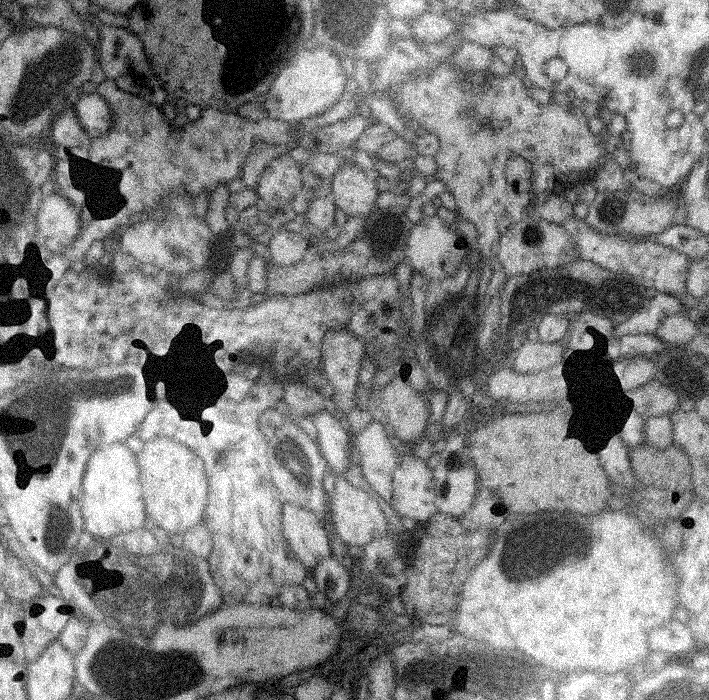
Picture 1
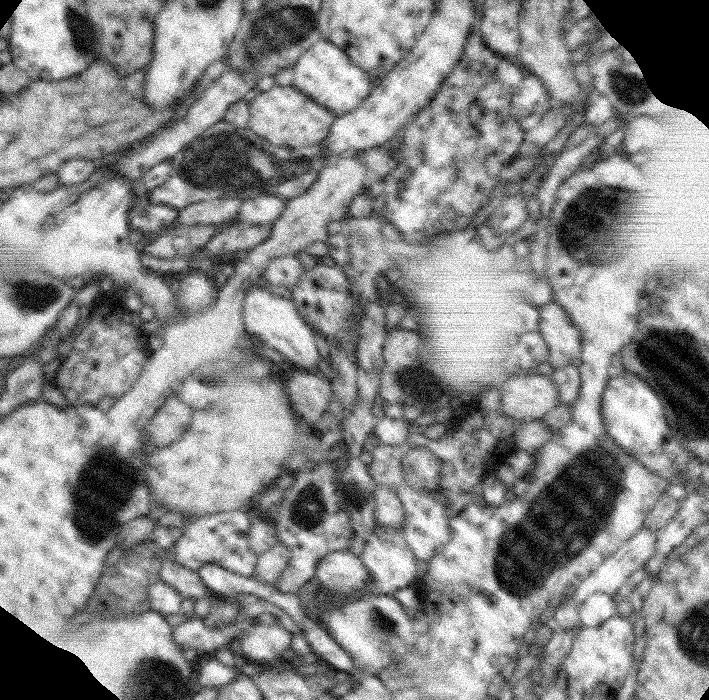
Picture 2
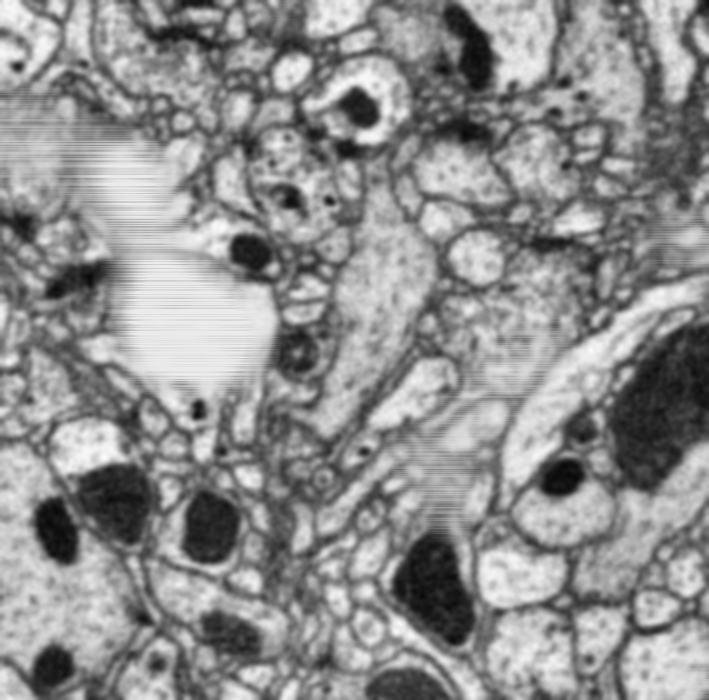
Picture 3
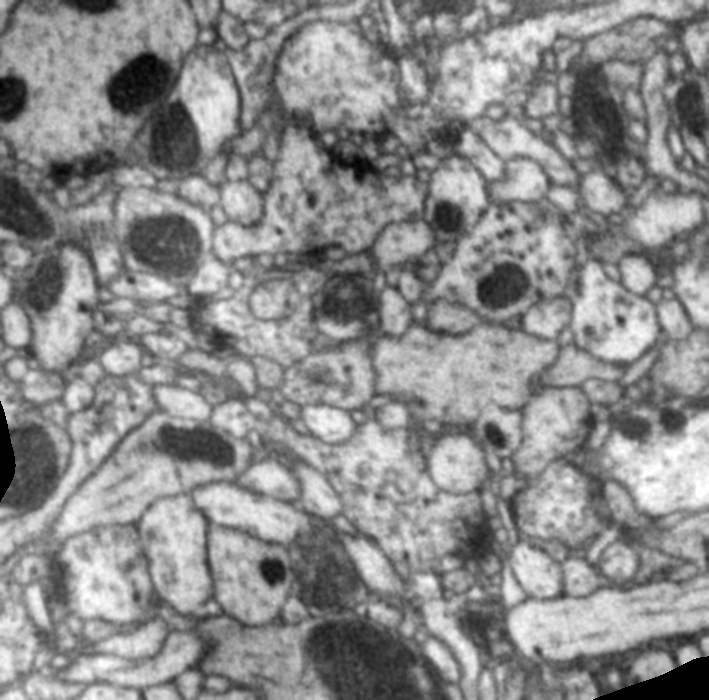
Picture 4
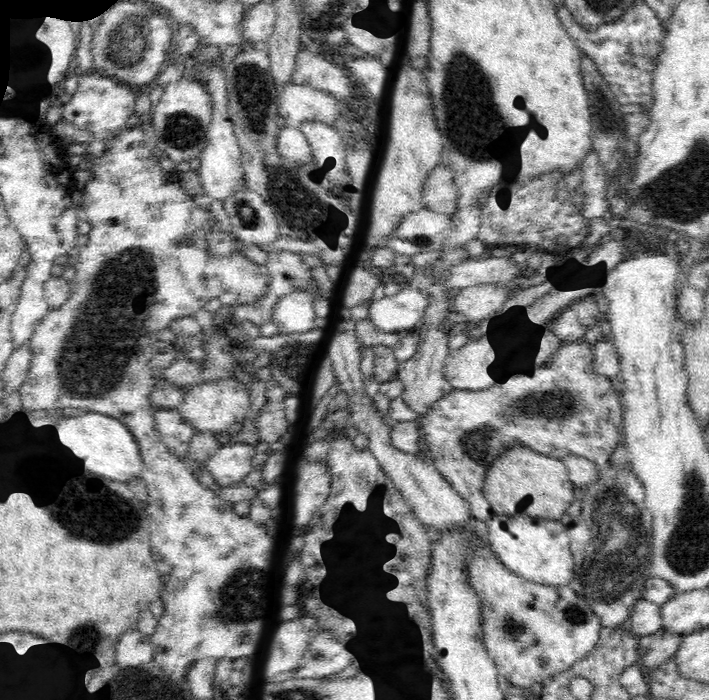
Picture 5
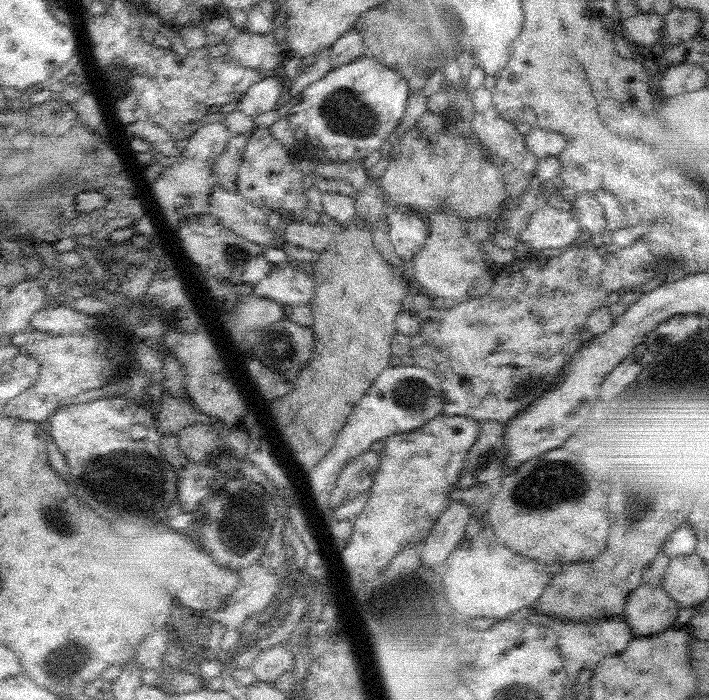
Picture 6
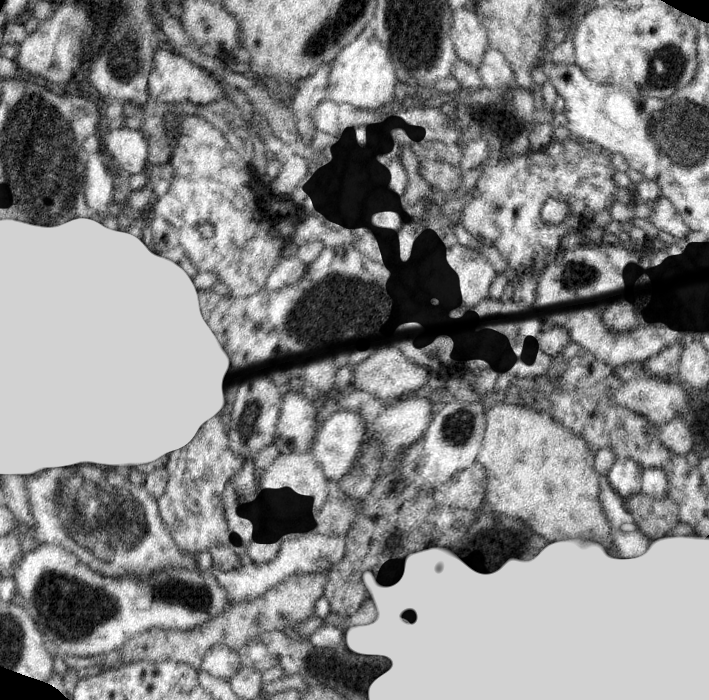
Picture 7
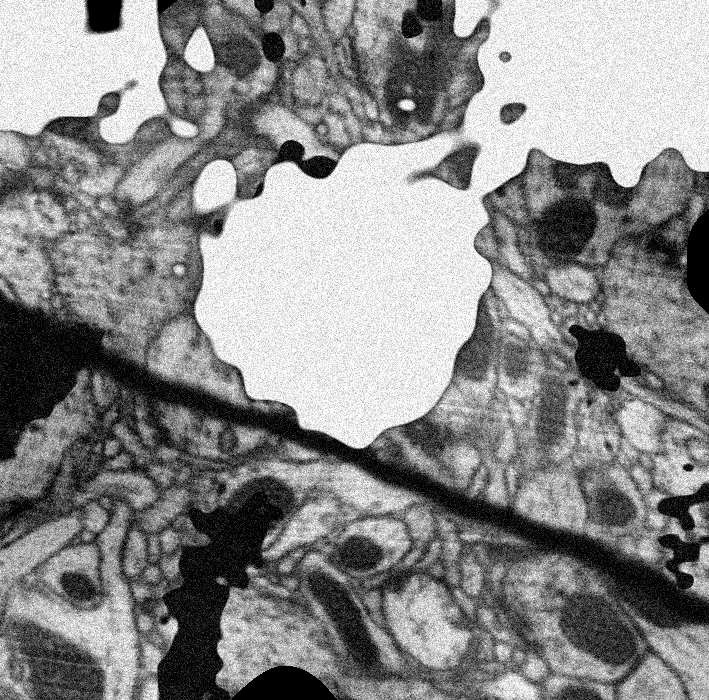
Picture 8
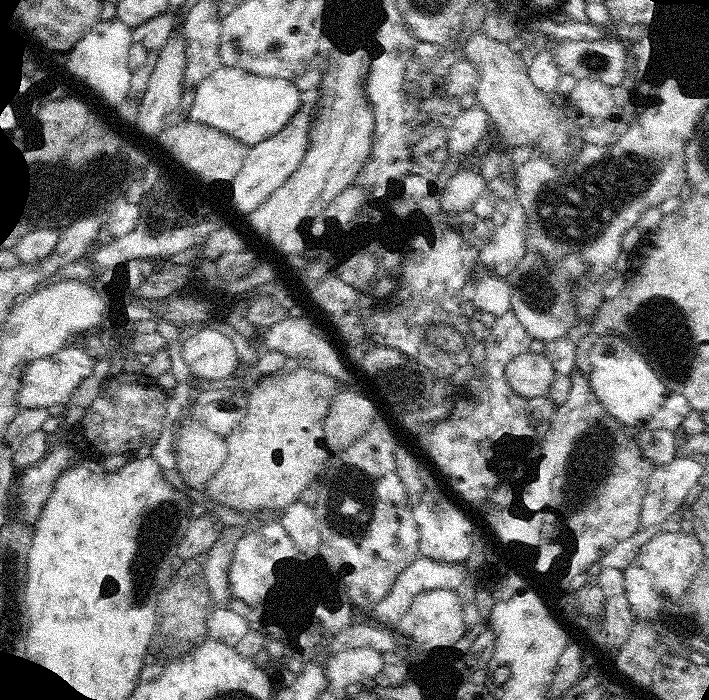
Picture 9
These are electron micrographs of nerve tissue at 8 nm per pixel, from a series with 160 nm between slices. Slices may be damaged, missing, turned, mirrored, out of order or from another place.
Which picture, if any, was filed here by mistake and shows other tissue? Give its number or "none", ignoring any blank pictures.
8

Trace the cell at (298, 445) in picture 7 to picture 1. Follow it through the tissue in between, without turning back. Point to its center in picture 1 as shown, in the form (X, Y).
(333, 434)

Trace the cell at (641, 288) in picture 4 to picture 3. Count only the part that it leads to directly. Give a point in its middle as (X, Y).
(292, 70)

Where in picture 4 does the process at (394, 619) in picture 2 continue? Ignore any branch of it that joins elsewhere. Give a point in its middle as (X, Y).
(526, 179)

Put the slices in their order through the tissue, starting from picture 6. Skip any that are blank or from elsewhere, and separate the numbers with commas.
6, 3, 4, 9, 2, 5, 1, 7

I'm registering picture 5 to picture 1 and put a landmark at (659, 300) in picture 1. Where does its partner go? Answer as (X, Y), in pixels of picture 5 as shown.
(240, 41)

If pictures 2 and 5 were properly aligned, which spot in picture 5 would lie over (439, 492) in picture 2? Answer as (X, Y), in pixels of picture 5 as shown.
(236, 284)

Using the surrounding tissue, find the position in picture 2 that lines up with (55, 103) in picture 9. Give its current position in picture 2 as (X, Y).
(115, 52)

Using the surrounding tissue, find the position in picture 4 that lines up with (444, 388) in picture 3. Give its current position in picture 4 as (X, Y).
(322, 438)

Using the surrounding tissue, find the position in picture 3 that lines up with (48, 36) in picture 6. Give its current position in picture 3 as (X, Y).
(25, 37)

